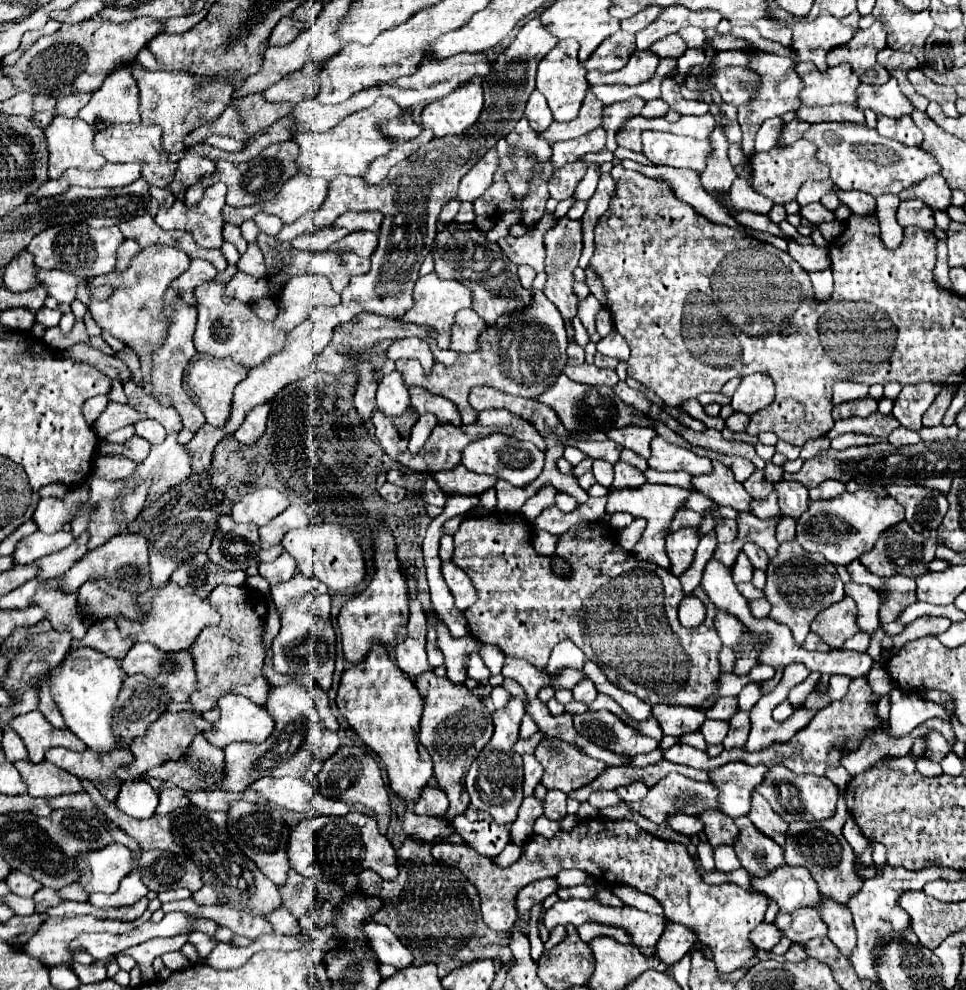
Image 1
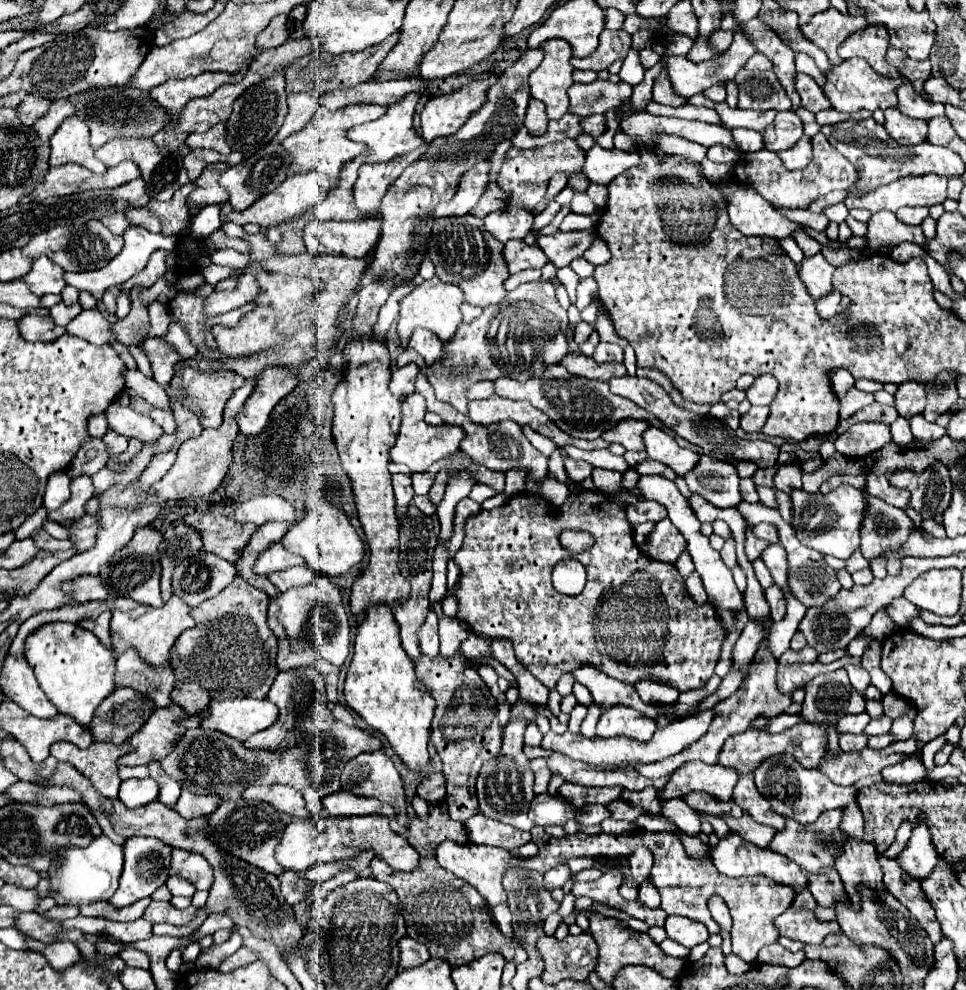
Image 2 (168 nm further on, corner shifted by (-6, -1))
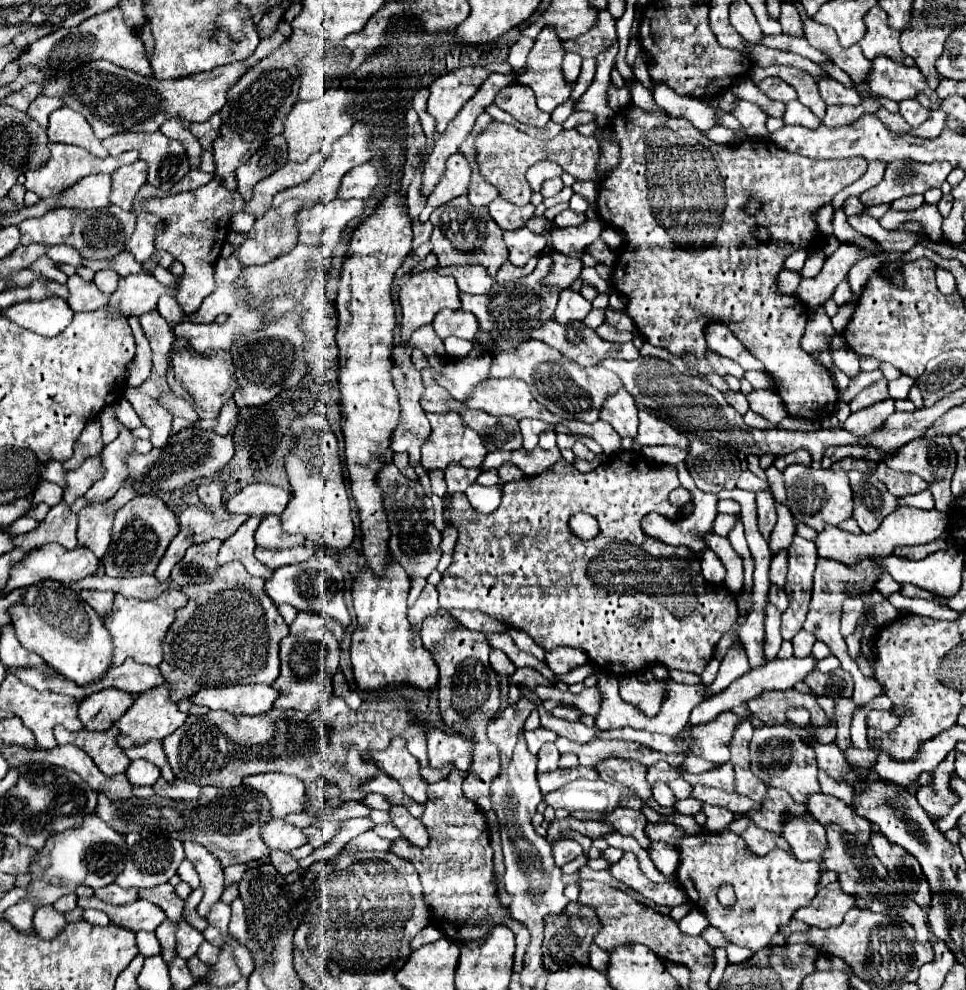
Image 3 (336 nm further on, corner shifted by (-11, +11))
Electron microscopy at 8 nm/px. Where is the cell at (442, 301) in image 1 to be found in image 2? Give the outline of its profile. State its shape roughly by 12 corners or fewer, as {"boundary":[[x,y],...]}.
{"boundary":[[439,277],[401,301],[405,347],[417,327],[447,343],[461,325],[463,291]]}

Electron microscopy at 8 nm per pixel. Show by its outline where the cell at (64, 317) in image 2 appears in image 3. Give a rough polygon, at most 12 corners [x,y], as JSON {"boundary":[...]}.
{"boundary":[[78,275],[68,277],[68,305],[74,311],[96,311],[110,295]]}

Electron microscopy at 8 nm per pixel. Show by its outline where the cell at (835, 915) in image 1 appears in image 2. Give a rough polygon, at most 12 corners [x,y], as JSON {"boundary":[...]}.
{"boundary":[[835,869],[809,875],[809,891],[823,907],[849,903]]}

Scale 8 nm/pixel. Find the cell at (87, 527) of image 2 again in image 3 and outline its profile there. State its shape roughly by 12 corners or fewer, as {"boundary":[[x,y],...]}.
{"boundary":[[64,501],[48,511],[14,547],[30,551],[46,543],[78,547],[78,517]]}

